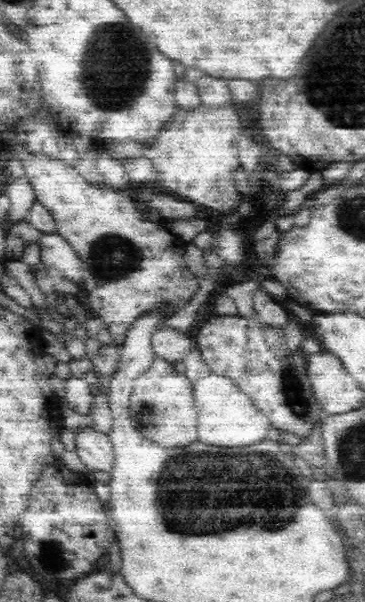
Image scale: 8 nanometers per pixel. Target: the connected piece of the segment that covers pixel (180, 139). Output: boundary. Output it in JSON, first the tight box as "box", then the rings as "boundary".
{"box":[143,104,243,214],"boundary":[[[200,104],[191,111],[176,109],[170,120],[154,135],[150,149],[143,157],[150,158],[157,169],[159,183],[177,195],[228,214],[243,201],[233,185],[232,173],[239,165],[240,129],[232,105],[211,107]]]}

